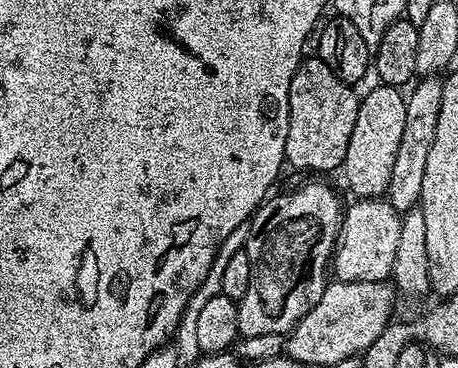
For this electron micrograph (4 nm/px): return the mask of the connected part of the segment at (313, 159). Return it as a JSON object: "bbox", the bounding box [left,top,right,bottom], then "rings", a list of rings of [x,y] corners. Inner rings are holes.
{"bbox":[285,57,361,171],"rings":[[[316,57],[302,58],[295,69],[295,77],[291,77],[289,90],[289,124],[285,146],[285,163],[288,166],[298,167],[301,171],[333,171],[344,164],[347,141],[351,141],[351,129],[355,129],[355,117],[359,117],[361,104],[358,92],[353,91],[356,90],[344,83],[323,60]]]}

